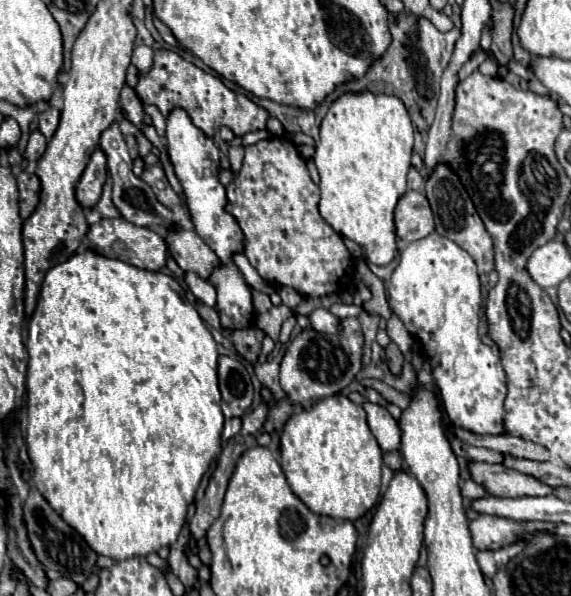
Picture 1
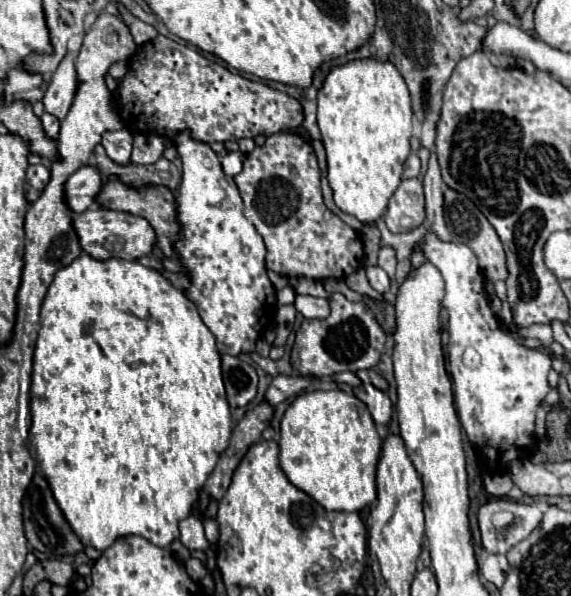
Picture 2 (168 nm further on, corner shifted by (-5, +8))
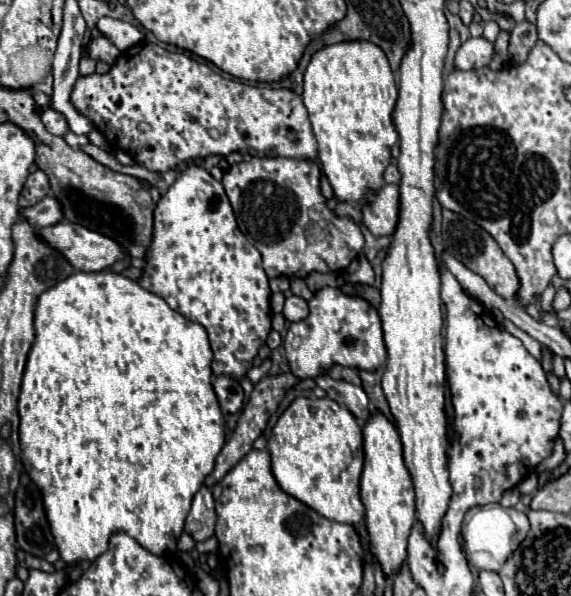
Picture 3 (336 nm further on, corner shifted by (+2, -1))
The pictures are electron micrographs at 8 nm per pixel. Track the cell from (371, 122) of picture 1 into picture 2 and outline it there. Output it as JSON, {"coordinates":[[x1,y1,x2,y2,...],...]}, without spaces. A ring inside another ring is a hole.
{"coordinates":[[375,57,353,59,333,67,325,77,323,87,317,91,317,123,327,151,327,179,333,189,335,205,363,223,375,223,383,217,389,197,401,183,403,163,411,153,411,97,401,73,393,63,377,61]]}

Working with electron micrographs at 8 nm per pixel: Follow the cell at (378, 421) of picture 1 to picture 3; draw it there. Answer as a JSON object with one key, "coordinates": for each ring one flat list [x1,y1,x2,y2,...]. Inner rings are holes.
{"coordinates":[[328,374,318,376,316,384,328,394,328,398,346,406,358,420,366,422,372,416,370,398,362,390,362,386,354,386,354,384,344,382,344,380,332,380]]}

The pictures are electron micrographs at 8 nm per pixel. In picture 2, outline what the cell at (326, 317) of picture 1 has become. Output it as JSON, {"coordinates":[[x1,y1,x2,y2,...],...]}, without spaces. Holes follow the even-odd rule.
{"coordinates":[[295,295,293,305,305,319,323,319,329,315,329,303,327,303,327,299,321,299,321,297]]}

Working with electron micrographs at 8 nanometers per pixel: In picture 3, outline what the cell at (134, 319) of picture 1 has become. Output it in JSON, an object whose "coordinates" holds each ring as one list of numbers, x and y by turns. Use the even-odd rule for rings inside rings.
{"coordinates":[[74,272,66,280,40,294,34,312,36,338,28,354,22,390,18,398,18,428,20,459,34,484,42,490,46,518,54,534,54,542,64,562,94,560,108,548,108,538,114,532,130,534,142,548,156,556,176,552,176,540,182,534,186,514,190,510,194,494,204,484,204,478,214,470,216,456,225,444,224,417,220,412,214,388,212,388,212,350,208,334,200,324,190,322,180,312,172,310,158,294,144,290,136,280,130,280,116,272]]}

